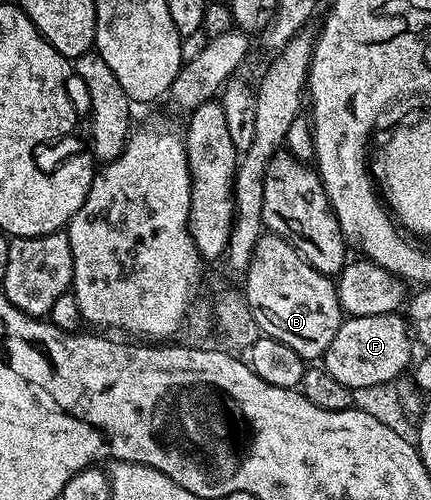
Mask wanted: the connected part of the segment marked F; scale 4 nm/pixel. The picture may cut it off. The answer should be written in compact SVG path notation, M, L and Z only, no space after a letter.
M390 311L389 313L377 313L373 317L352 315L344 318L343 324L337 329L337 337L329 341L329 349L322 357L321 366L353 393L366 387L391 385L396 382L395 377L402 373L407 362L409 362L408 365L412 362L411 343L413 347L413 332L408 320L402 314Z

